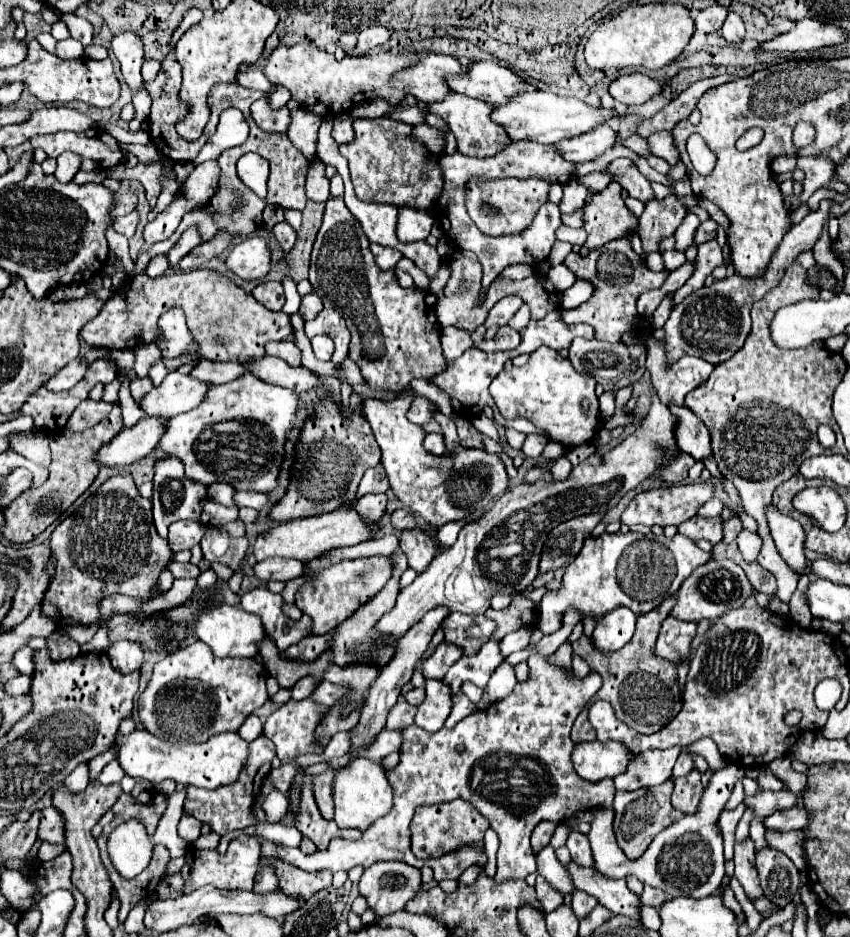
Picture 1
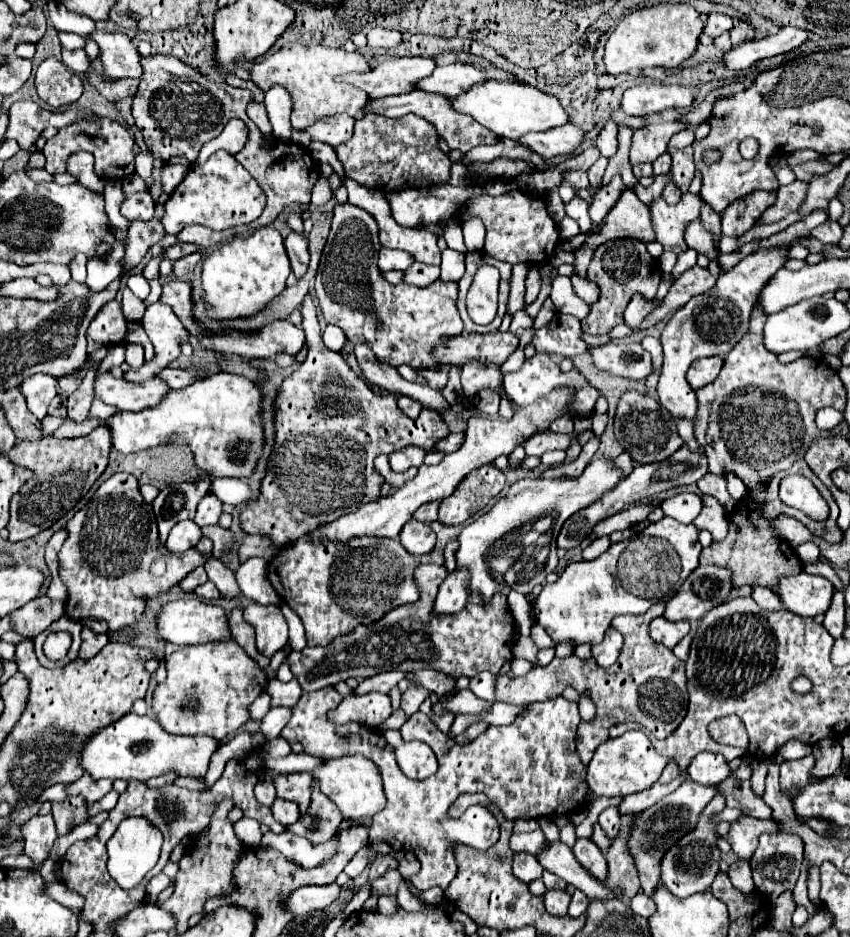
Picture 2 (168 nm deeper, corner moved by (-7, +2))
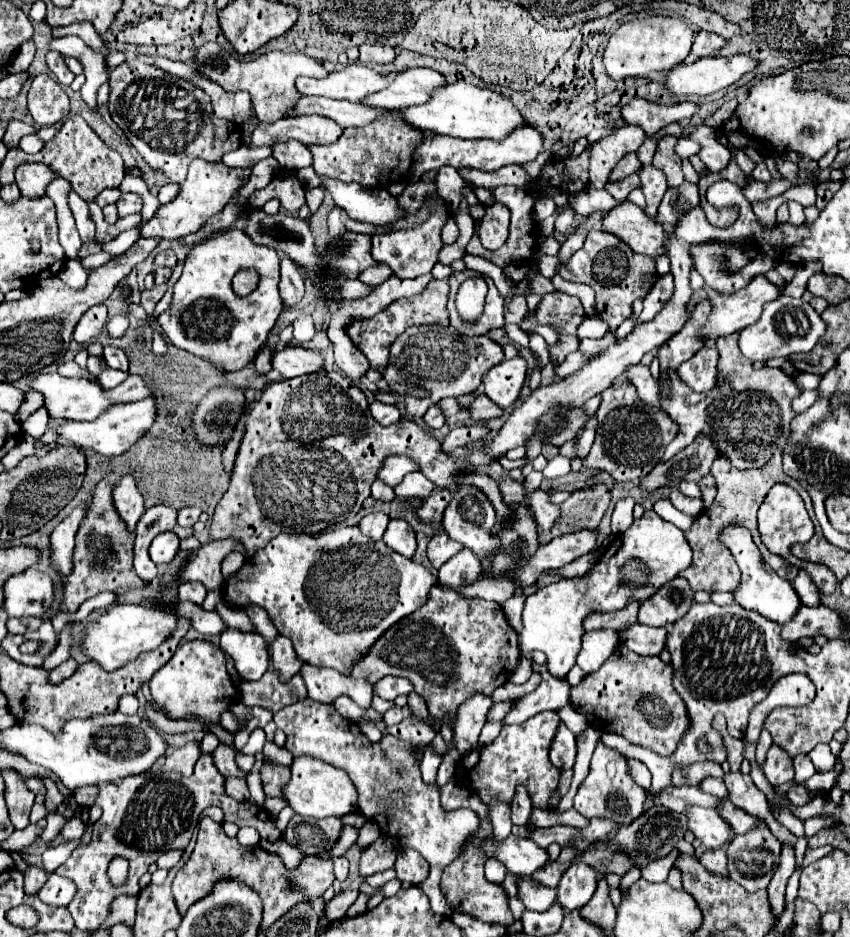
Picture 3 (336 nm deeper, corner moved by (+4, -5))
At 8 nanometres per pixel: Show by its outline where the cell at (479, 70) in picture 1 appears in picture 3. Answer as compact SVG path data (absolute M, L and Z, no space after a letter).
M408 68L396 74L390 84L360 100L364 106L382 108L382 110L400 110L408 104L422 104L428 100L428 92L432 88L440 88L444 84L444 76L432 68Z

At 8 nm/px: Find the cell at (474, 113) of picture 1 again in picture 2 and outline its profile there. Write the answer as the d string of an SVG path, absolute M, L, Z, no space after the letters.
M415 89L415 91L403 93L403 95L399 95L399 97L373 99L371 109L373 109L373 113L385 115L385 117L403 117L403 115L407 115L407 113L415 113L415 115L419 115L419 117L431 121L431 123L435 125L437 133L447 141L447 145L449 145L451 149L459 149L461 153L467 153L467 151L471 151L471 149L477 147L477 145L493 145L493 143L499 141L499 137L497 137L491 129L479 125L471 115L459 113L459 111L451 105L451 99L445 97L445 95L441 95L441 93L425 93L425 91L421 91L421 89Z

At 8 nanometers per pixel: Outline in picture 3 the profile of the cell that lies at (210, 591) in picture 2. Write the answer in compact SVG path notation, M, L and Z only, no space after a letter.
M180 602L180 608L176 608L176 612L184 612L186 618L192 620L192 626L204 634L204 636L218 636L226 630L224 620L218 616L218 612L206 612L196 604L184 604Z

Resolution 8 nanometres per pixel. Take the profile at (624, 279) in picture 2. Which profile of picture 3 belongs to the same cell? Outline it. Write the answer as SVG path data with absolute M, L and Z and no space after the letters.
M590 230L584 246L570 258L568 264L560 266L558 274L564 280L588 284L596 292L596 316L606 320L612 332L632 316L634 300L644 298L658 278L654 258L636 254L626 242L604 230Z

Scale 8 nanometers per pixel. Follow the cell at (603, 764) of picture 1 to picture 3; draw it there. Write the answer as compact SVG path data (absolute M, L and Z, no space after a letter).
M598 742L590 762L590 774L582 782L574 798L574 808L586 818L606 818L618 826L628 826L646 812L644 802L646 802L644 788L640 788L626 772L626 756Z

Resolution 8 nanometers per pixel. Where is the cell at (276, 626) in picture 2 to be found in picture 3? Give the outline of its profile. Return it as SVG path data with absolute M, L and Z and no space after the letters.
M228 628L228 632L220 636L220 650L232 658L242 680L260 680L268 670L266 640L256 632L244 634Z

